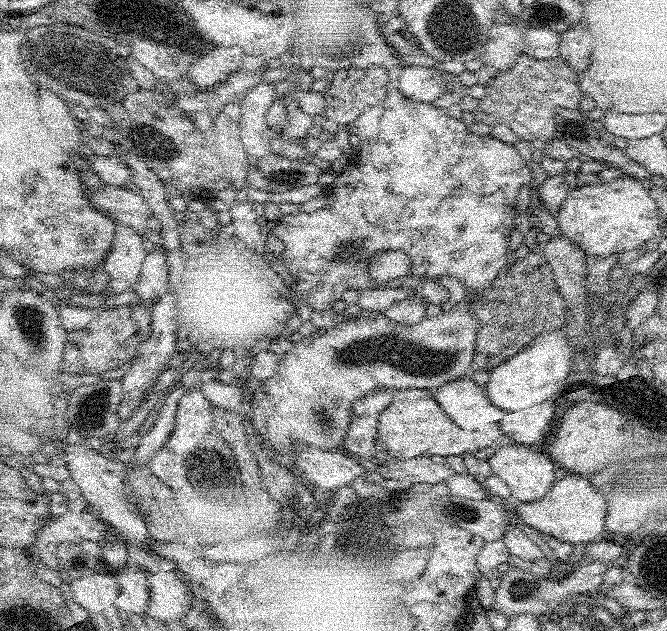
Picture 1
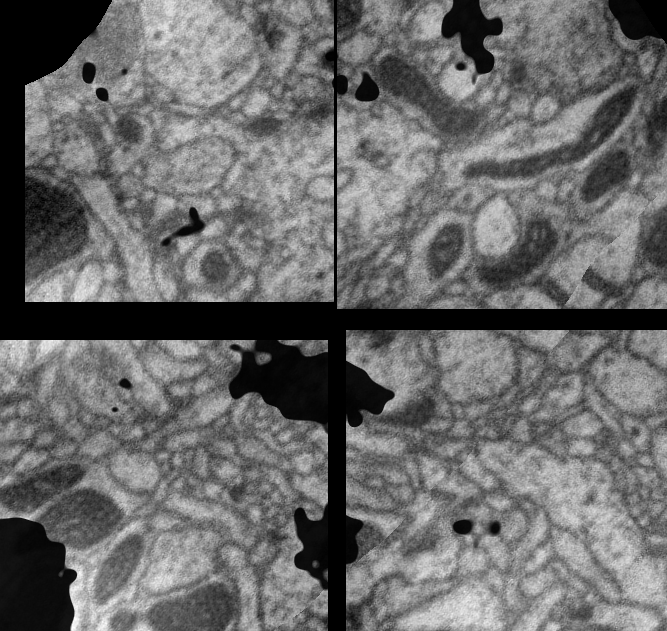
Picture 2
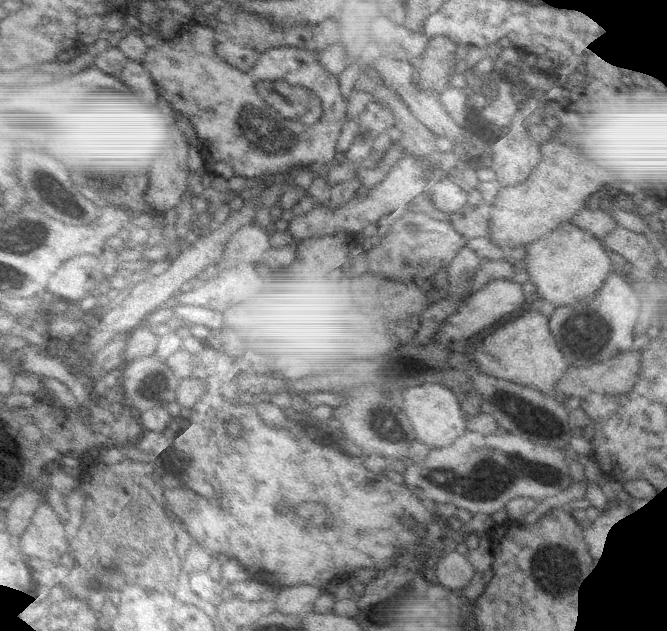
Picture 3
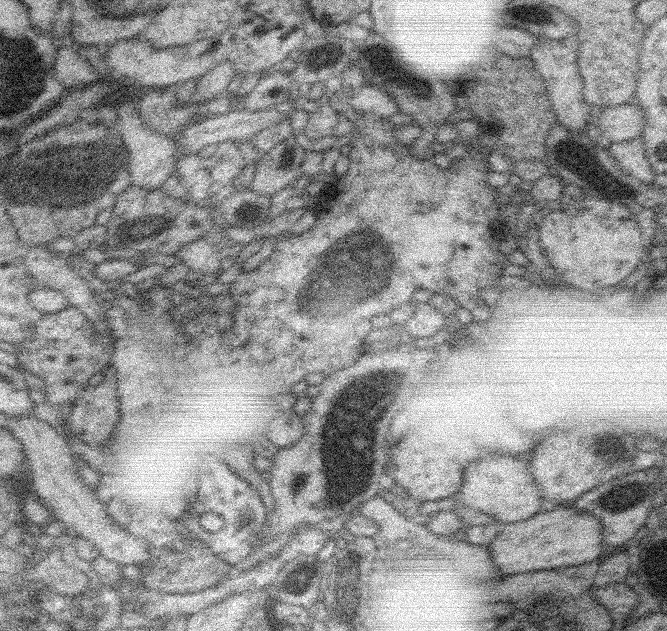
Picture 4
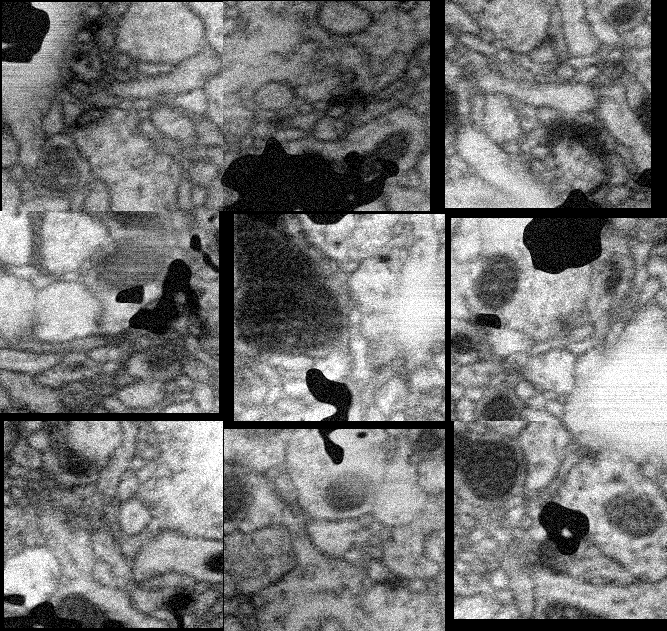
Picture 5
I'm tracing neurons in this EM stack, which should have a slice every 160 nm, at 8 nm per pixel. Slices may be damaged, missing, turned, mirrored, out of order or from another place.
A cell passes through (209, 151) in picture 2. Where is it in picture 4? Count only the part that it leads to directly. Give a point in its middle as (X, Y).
(322, 122)

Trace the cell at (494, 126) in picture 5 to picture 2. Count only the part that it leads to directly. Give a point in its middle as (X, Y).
(139, 470)

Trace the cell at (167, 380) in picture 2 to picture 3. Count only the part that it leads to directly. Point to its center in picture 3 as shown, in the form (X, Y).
(142, 342)

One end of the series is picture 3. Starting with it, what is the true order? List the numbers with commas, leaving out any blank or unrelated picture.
3, 2, 5, 1, 4

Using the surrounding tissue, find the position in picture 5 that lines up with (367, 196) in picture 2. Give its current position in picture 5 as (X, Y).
(373, 43)

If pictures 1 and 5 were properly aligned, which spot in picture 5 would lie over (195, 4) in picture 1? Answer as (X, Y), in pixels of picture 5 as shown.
(326, 288)

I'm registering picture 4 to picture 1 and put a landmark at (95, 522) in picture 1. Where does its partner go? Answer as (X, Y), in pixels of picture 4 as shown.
(139, 594)

